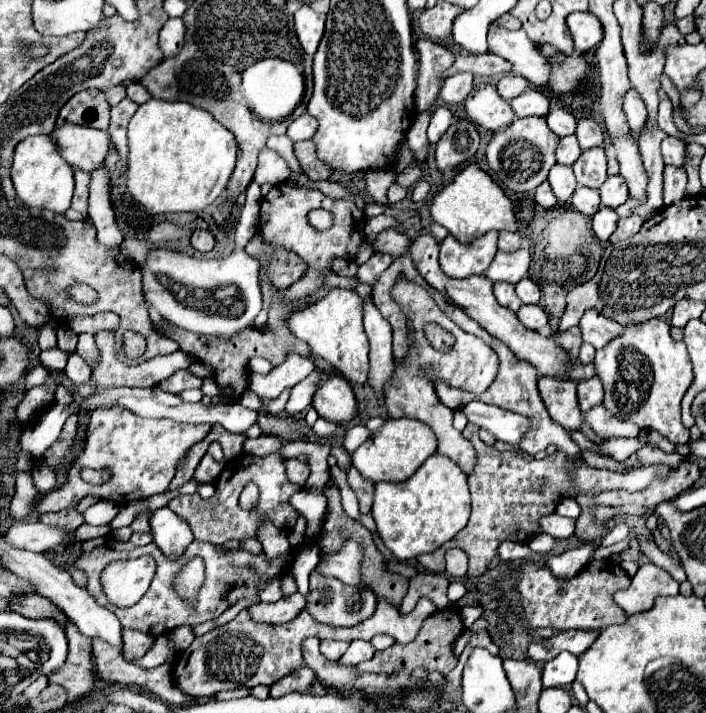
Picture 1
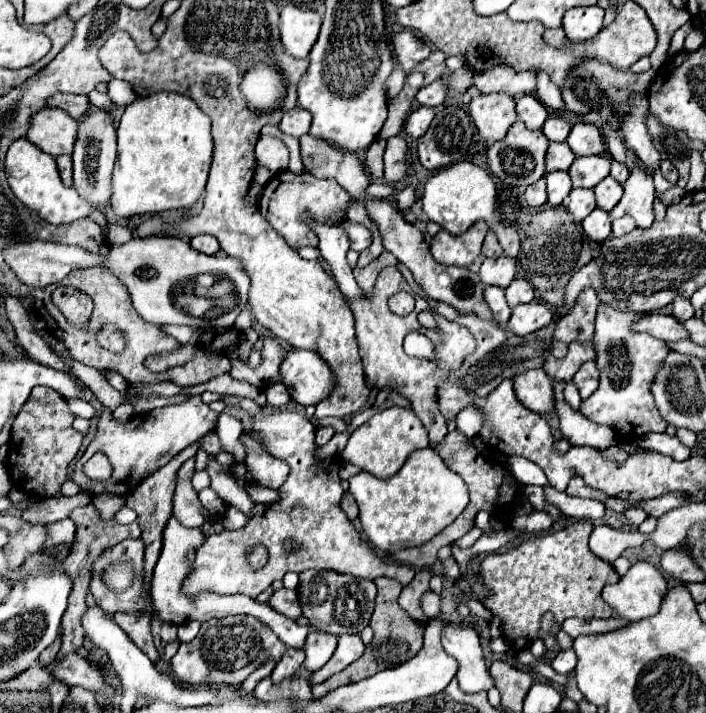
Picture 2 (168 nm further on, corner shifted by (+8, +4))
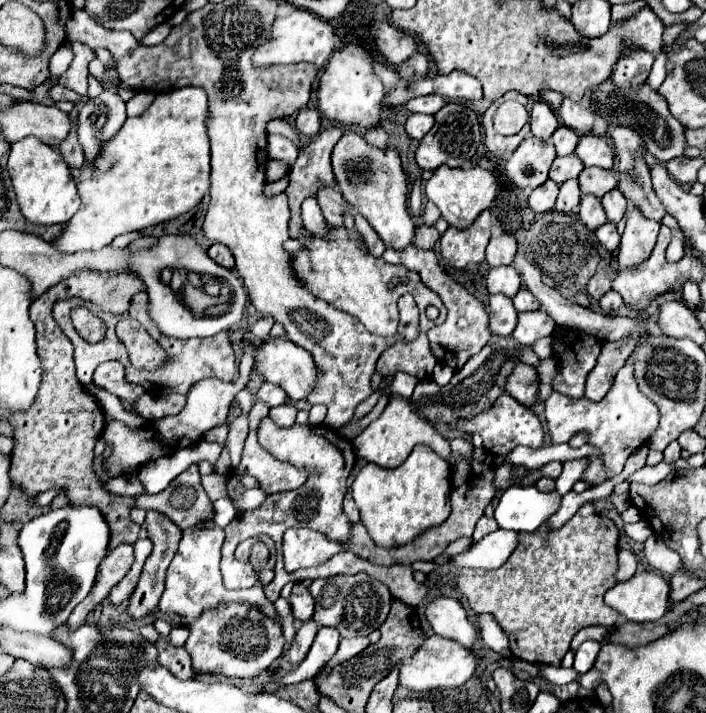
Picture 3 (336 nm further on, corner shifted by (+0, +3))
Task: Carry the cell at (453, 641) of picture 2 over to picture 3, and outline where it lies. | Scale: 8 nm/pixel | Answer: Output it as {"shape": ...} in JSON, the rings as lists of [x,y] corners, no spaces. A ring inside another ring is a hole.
{"shape":[[[437,596],[433,602],[429,602],[425,616],[433,632],[443,638],[457,640],[467,648],[475,648],[475,644],[479,642],[479,632],[467,620],[465,608],[451,596]]]}

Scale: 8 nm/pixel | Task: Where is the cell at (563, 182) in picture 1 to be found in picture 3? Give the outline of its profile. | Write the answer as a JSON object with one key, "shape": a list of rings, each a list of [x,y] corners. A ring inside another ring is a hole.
{"shape":[[[567,180],[561,184],[561,192],[559,192],[559,198],[557,198],[557,204],[555,204],[555,210],[559,212],[575,212],[577,206],[579,206],[579,200],[581,200],[581,190],[579,190],[579,184],[577,180]]]}

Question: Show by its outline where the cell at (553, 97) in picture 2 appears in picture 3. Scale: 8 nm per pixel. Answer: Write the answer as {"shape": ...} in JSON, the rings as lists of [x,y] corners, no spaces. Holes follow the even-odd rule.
{"shape":[[[565,98],[563,104],[561,104],[561,108],[559,108],[559,118],[563,120],[563,124],[567,128],[571,128],[573,132],[577,132],[579,136],[593,132],[595,112],[591,112],[591,108],[585,106],[585,104],[581,104],[581,102],[573,102],[573,100]]]}

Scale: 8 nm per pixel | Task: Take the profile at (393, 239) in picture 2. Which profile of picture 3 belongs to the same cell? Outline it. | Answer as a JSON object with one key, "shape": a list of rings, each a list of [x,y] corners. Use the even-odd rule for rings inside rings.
{"shape":[[[345,132],[331,154],[333,174],[347,204],[351,204],[391,248],[405,248],[415,236],[415,226],[407,214],[409,178],[401,168],[395,148],[375,148],[357,132]]]}

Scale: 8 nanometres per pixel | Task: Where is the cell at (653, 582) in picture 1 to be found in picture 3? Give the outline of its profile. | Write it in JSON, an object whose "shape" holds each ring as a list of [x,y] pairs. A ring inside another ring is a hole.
{"shape":[[[645,570],[607,590],[605,602],[629,622],[657,622],[667,612],[669,584],[661,574]]]}

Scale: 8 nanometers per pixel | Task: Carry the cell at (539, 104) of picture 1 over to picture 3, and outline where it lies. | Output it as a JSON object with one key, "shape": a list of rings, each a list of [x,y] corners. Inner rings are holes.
{"shape":[[[537,100],[531,108],[531,134],[539,140],[549,140],[551,134],[559,128],[559,120],[551,106],[543,100]]]}

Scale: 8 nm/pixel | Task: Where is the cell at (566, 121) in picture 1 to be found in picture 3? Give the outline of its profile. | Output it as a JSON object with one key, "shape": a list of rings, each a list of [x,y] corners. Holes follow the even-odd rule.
{"shape":[[[559,126],[557,132],[551,136],[551,140],[555,144],[557,156],[567,156],[567,154],[573,154],[575,152],[575,146],[579,142],[579,136],[571,128]]]}

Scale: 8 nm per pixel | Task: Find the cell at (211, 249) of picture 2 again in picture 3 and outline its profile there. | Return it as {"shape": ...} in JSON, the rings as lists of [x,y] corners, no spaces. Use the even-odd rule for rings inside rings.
{"shape":[[[213,244],[207,254],[209,254],[219,266],[229,268],[229,270],[235,268],[235,260],[233,260],[233,256],[231,256],[231,252],[229,252],[227,246],[223,246],[223,244]]]}

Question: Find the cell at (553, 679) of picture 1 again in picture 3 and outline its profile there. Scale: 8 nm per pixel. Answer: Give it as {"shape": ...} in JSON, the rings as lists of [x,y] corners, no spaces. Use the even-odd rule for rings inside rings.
{"shape":[[[595,640],[583,642],[583,644],[579,646],[579,650],[575,652],[575,664],[573,664],[573,668],[575,668],[579,674],[589,672],[591,666],[595,664],[595,656],[599,654],[599,648],[601,648],[601,644],[595,642]]]}

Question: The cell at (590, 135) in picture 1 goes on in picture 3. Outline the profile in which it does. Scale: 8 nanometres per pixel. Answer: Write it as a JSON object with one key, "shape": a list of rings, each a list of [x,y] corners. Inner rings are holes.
{"shape":[[[595,134],[581,136],[575,154],[585,166],[597,166],[605,170],[613,168],[613,148],[601,136]]]}

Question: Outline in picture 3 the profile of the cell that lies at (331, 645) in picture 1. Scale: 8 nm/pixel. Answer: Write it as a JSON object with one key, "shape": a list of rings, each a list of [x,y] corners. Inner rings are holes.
{"shape":[[[319,628],[317,638],[315,638],[311,650],[307,652],[305,660],[295,670],[291,670],[283,678],[279,678],[275,684],[289,686],[289,684],[297,684],[297,682],[315,678],[319,668],[325,666],[333,658],[333,654],[335,654],[335,650],[339,646],[339,640],[341,640],[341,636],[339,636],[339,632],[335,628]]]}

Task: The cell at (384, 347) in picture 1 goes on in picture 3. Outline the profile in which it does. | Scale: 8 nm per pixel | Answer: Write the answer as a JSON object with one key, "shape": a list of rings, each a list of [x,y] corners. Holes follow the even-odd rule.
{"shape":[[[305,198],[303,200],[303,204],[301,204],[301,218],[303,218],[303,226],[307,228],[309,234],[323,234],[323,232],[327,232],[325,218],[323,218],[321,208],[319,208],[315,198]]]}

